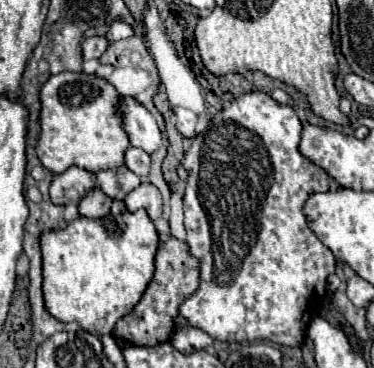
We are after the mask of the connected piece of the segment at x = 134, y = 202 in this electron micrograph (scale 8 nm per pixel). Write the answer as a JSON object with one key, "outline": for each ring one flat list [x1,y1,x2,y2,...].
{"outline":[[142,182,138,188,134,188,130,194,126,194,124,204,130,212,136,212,144,208,150,216,150,220,158,220,162,216,162,198,156,186,150,182]]}

